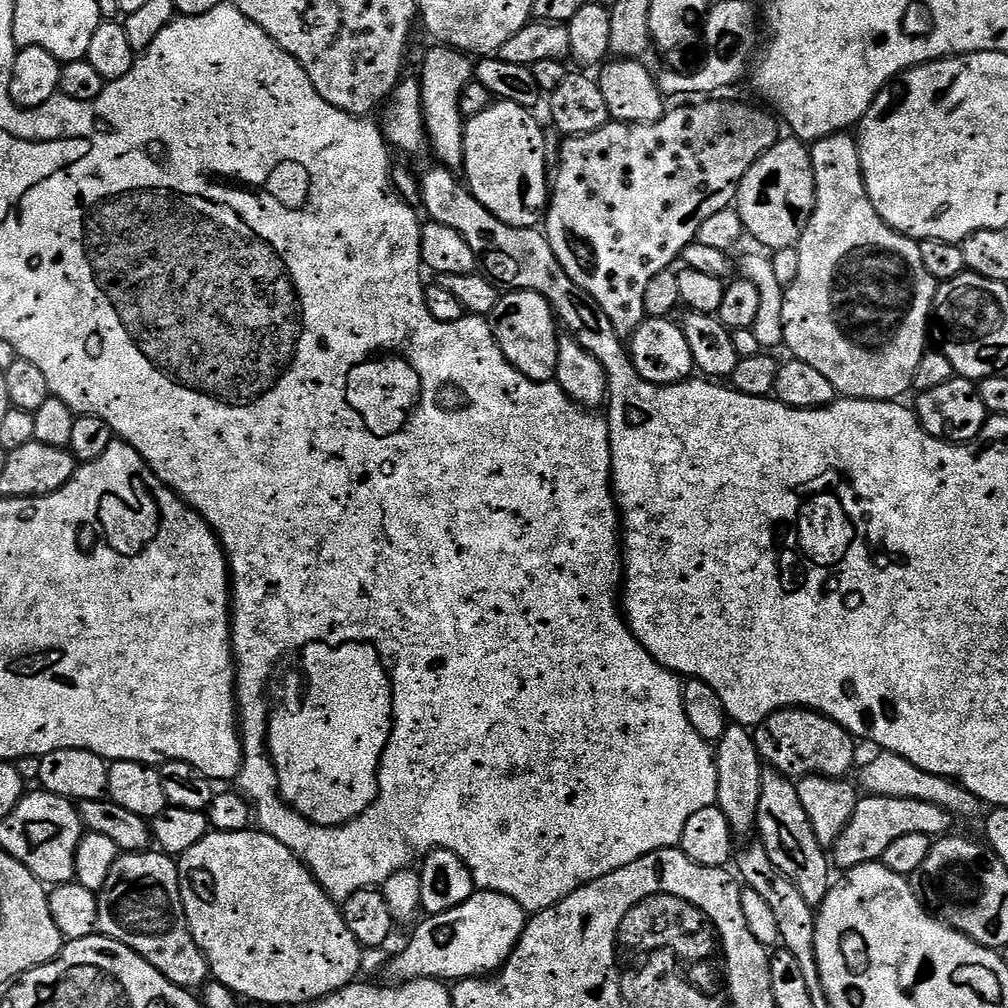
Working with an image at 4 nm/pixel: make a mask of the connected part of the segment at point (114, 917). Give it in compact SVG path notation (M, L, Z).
M159 850L126 852L117 856L114 866L110 866L110 878L106 878L106 886L98 893L98 928L111 940L122 942L130 950L137 952L143 960L150 962L150 966L154 966L154 970L158 970L180 988L200 990L209 983L208 960L194 942L184 913L177 861Z

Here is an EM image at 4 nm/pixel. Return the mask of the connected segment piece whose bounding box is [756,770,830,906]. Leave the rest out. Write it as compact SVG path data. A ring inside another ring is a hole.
M765 771L762 778L756 832L770 862L774 862L774 866L778 866L778 870L782 870L782 874L786 874L786 878L790 878L790 882L798 886L802 898L806 898L806 902L813 906L823 903L830 887L829 853L818 842L818 838L814 838L814 826L810 826L810 818L806 818L806 810L802 810L796 784L778 771Z

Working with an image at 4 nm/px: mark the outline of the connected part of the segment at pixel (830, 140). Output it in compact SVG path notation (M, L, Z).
M838 130L832 136L823 136L821 140L811 141L812 169L814 170L814 182L816 183L816 208L812 211L803 234L800 235L798 245L798 278L794 278L792 284L784 290L782 302L782 330L784 331L785 349L789 348L795 359L806 362L806 366L814 366L814 370L820 371L830 386L841 397L849 400L895 400L904 398L907 392L913 391L914 370L918 370L918 362L922 362L924 353L929 347L928 328L930 332L930 317L932 303L936 297L938 281L926 274L926 266L922 263L922 254L917 241L911 236L903 236L895 232L885 220L874 210L874 202L870 202L870 194L864 185L864 175L860 169L860 151L856 145L856 136L847 131Z

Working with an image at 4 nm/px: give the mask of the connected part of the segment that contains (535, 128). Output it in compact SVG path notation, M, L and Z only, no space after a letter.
M509 100L494 102L482 114L467 117L464 125L463 179L468 188L502 222L515 228L536 228L542 213L550 203L550 168L548 152L544 149L544 132L533 113Z

